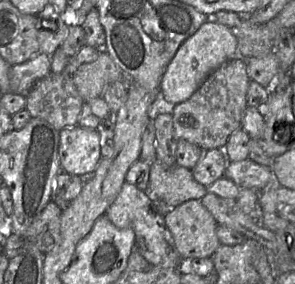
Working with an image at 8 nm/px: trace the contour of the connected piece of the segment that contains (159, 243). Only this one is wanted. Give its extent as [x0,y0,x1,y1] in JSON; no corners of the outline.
[105,181,184,268]

